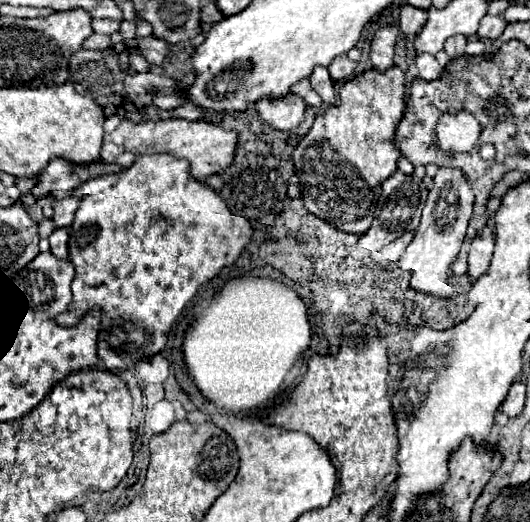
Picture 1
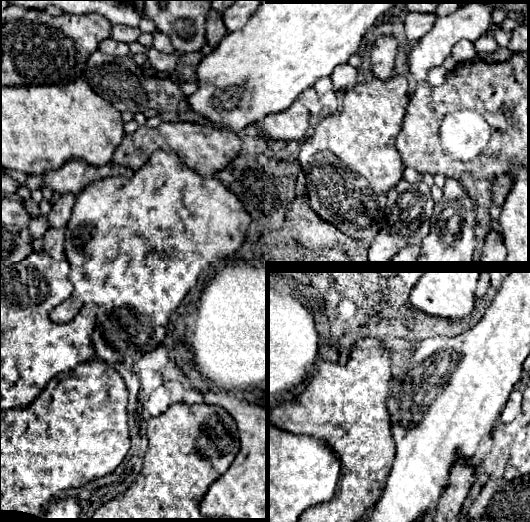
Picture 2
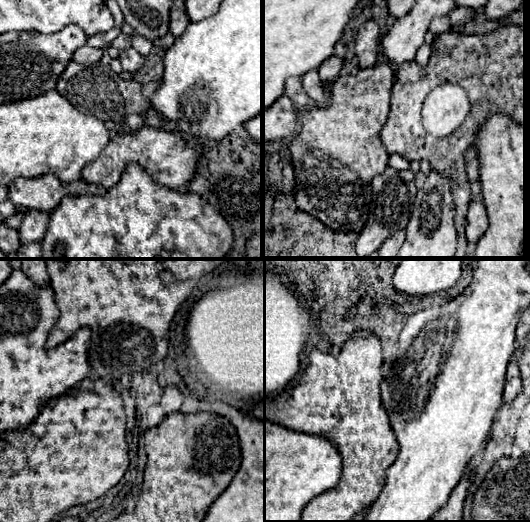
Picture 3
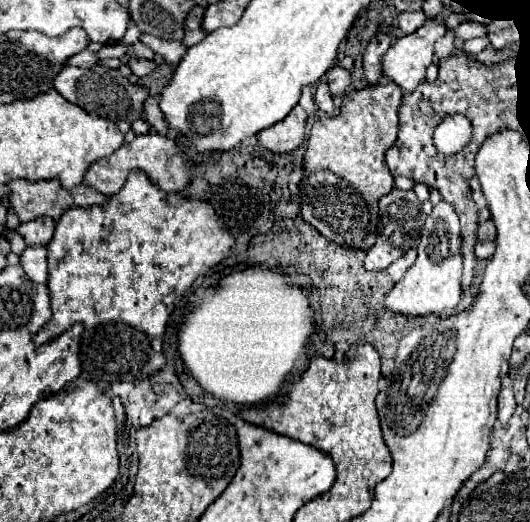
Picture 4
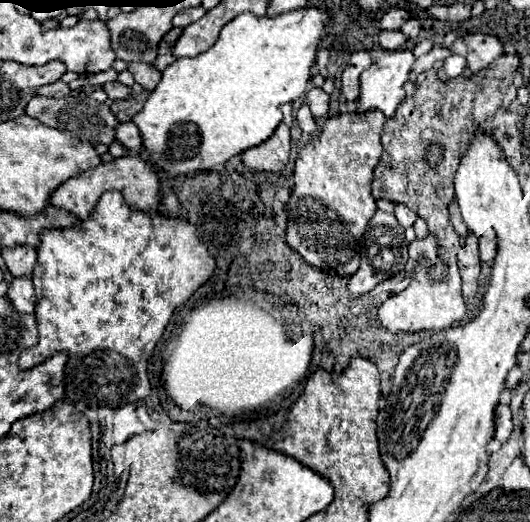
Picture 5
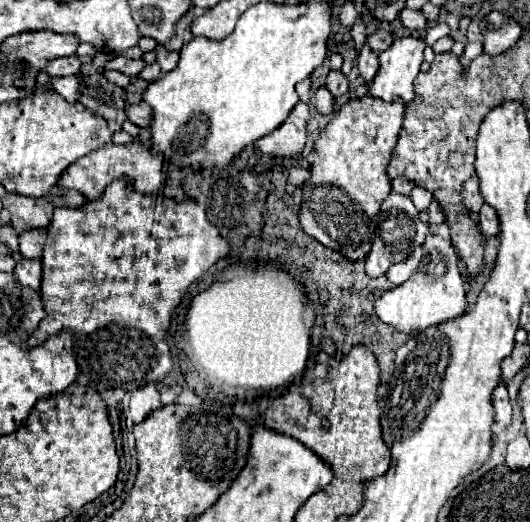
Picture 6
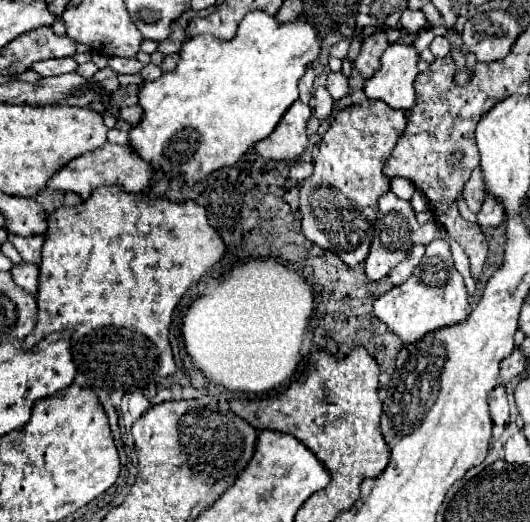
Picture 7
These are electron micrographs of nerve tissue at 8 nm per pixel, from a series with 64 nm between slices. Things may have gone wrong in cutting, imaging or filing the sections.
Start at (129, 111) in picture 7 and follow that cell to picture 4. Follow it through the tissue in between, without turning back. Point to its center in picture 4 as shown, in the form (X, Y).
(153, 116)

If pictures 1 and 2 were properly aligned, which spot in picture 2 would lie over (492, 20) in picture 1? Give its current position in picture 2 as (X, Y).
(501, 25)

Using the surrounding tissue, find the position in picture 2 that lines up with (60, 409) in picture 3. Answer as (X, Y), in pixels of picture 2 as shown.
(61, 391)

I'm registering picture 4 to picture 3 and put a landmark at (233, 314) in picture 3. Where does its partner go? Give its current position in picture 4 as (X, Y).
(230, 318)

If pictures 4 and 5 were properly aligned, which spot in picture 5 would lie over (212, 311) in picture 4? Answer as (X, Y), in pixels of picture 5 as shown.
(192, 340)

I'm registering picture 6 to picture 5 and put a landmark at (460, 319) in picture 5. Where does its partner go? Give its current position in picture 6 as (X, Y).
(458, 309)

